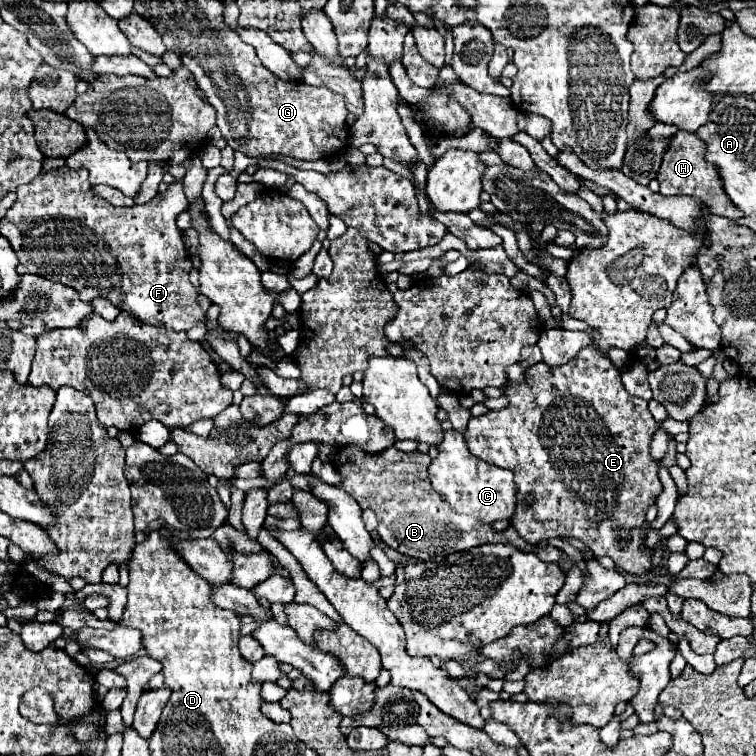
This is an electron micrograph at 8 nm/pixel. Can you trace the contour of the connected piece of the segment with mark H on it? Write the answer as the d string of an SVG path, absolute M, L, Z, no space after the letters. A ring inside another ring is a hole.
M678 131L668 149L662 155L662 165L658 169L658 183L660 183L660 193L662 195L690 195L694 199L698 199L700 203L706 205L706 209L710 209L710 213L714 215L724 215L728 219L738 219L742 217L742 211L726 197L722 183L718 181L718 171L714 169L714 165L708 165L704 161L704 153L706 153L706 143L700 141L694 133L686 133L686 131Z

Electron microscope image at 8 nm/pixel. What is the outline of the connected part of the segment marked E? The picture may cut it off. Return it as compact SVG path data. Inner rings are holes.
M592 345L580 350L564 365L550 367L544 361L534 363L526 369L520 385L508 381L502 389L508 407L470 417L464 439L476 457L514 473L518 505L512 525L518 535L530 545L536 545L546 537L576 537L588 545L596 557L612 557L626 573L642 575L648 571L652 567L652 553L644 549L646 533L642 525L646 523L646 509L662 491L658 465L648 453L652 435L658 429L658 423L650 417L648 401L628 395L620 383L620 371ZM526 497L532 497L534 501L526 505ZM604 519L618 521L622 533L596 533L598 523Z

